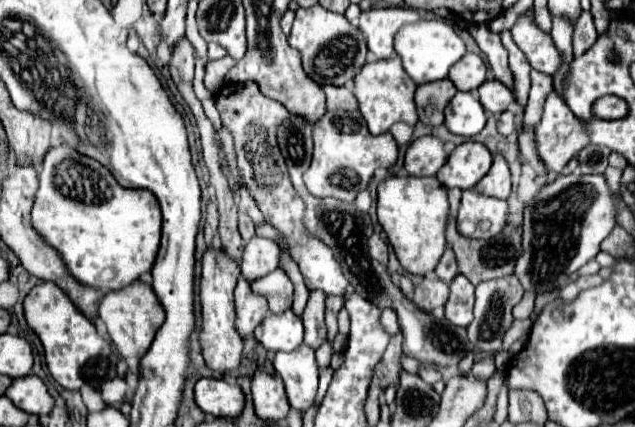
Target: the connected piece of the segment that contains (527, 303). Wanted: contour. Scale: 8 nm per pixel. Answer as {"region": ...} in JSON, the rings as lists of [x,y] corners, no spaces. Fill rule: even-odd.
{"region":[[[524,293],[522,301],[514,307],[514,319],[528,319],[534,307],[534,293]]]}

